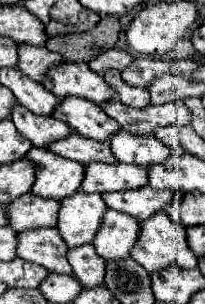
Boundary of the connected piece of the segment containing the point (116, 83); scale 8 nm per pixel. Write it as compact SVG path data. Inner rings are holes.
M106 70L104 72L104 80L108 82L108 86L112 86L116 90L118 98L126 106L132 106L132 108L144 108L144 106L148 106L148 92L144 88L136 88L136 86L126 84L120 78L118 70Z

